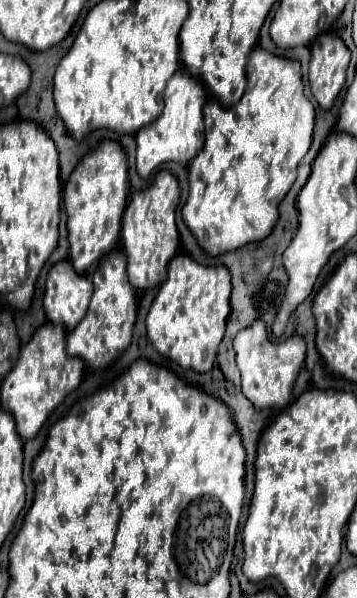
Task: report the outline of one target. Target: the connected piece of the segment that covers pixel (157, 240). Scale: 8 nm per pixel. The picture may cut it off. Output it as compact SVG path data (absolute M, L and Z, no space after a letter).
M162 170L148 190L142 190L132 196L124 212L124 218L122 218L122 242L124 244L122 246L128 258L130 284L138 292L152 290L158 284L162 284L168 262L178 252L178 246L180 246L178 228L176 228L178 202L180 202L180 186L168 170Z

